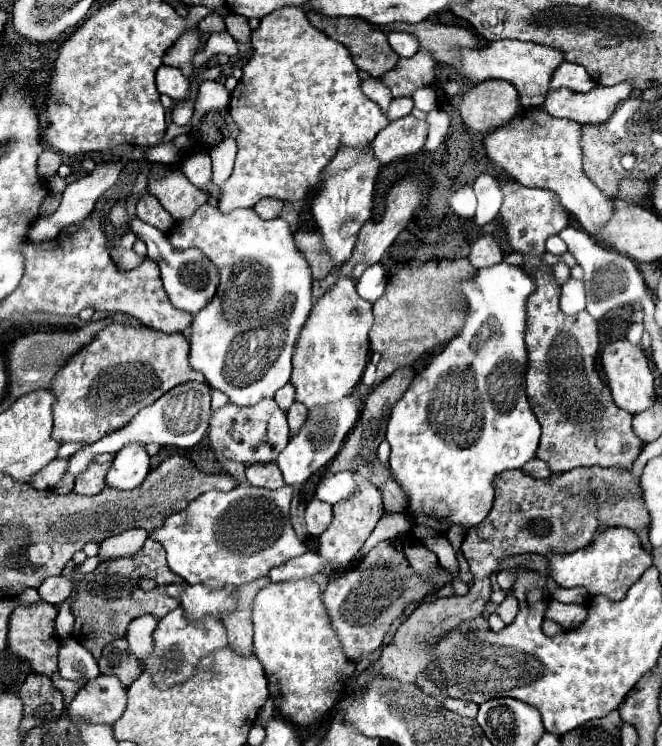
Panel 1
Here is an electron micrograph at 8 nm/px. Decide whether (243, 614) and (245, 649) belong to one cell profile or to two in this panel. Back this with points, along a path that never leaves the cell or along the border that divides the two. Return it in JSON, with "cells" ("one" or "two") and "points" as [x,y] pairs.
{"cells":"one","points":[[240,632]]}

